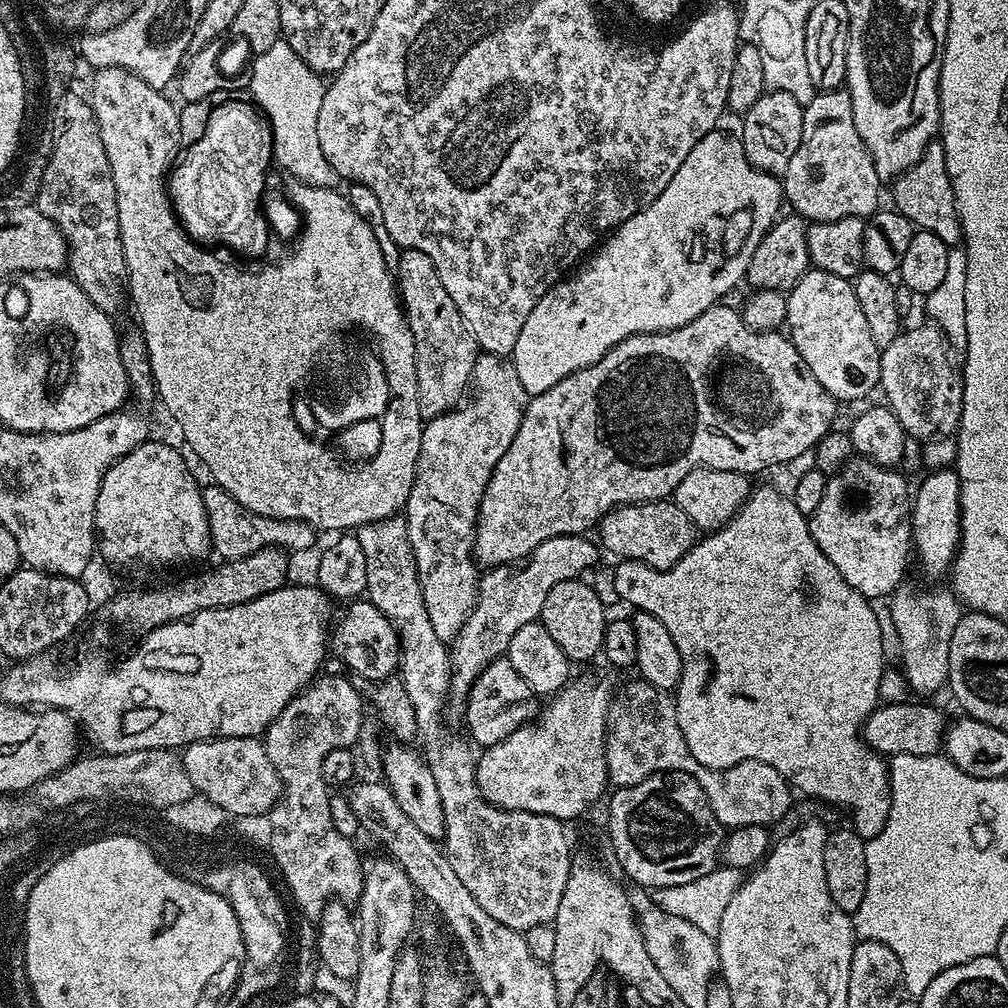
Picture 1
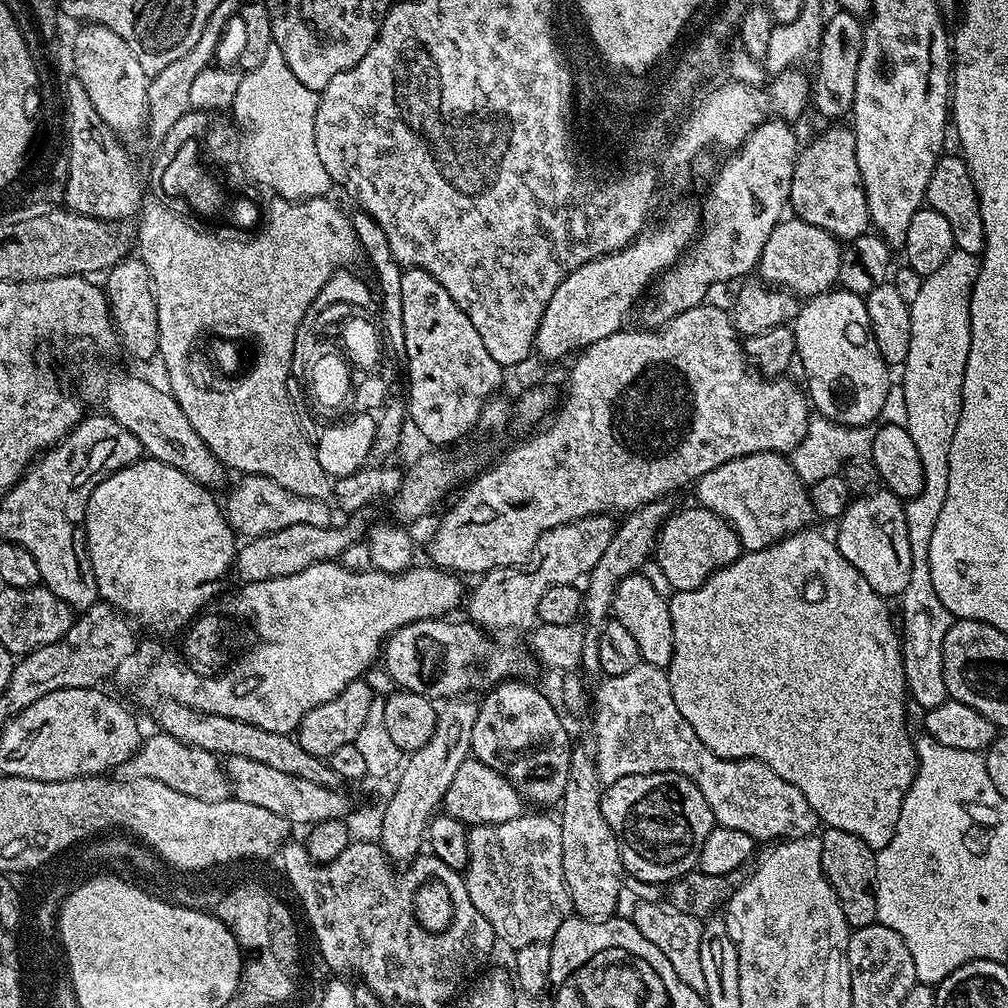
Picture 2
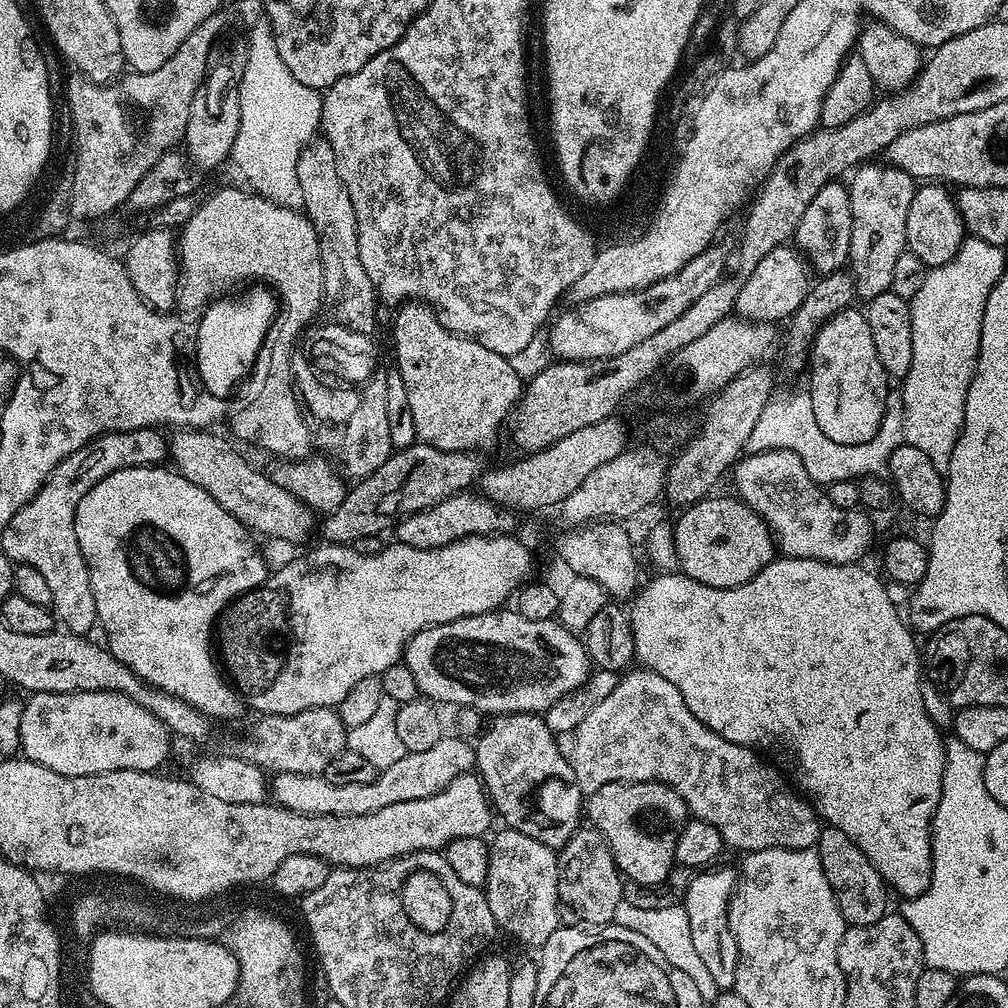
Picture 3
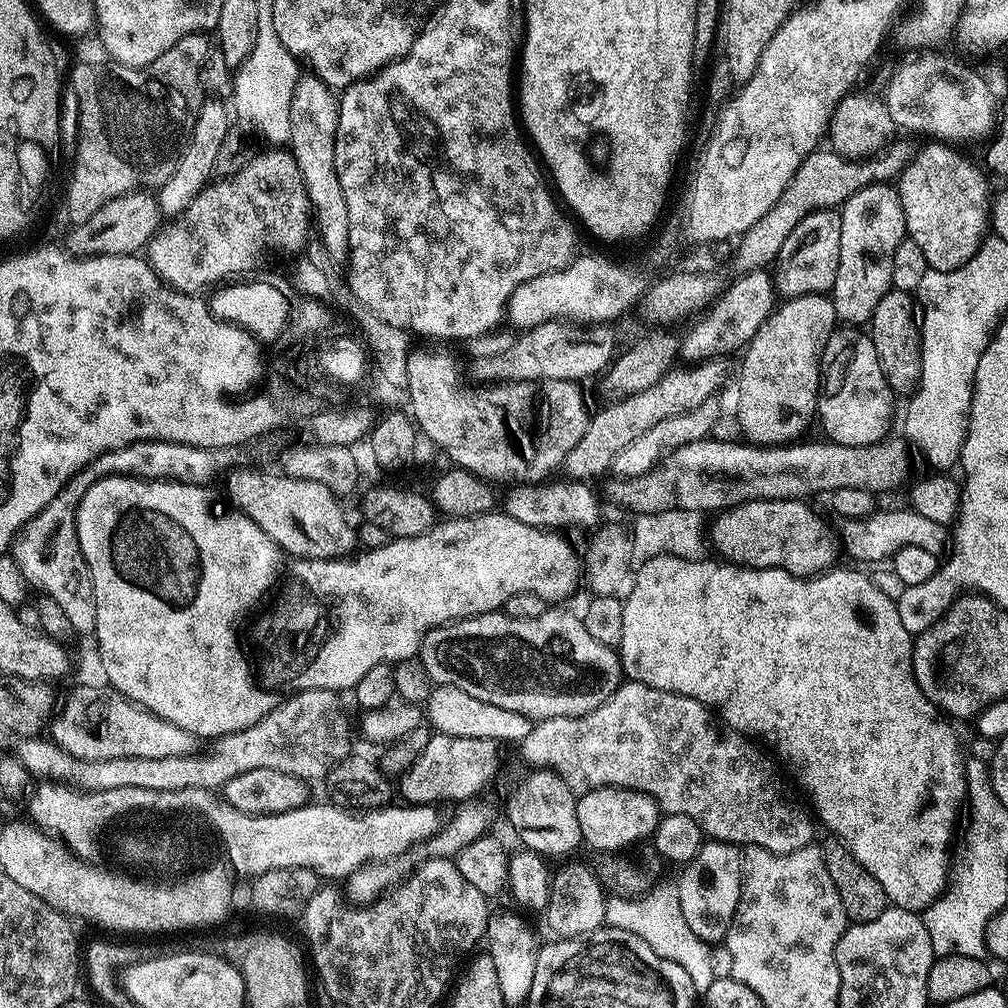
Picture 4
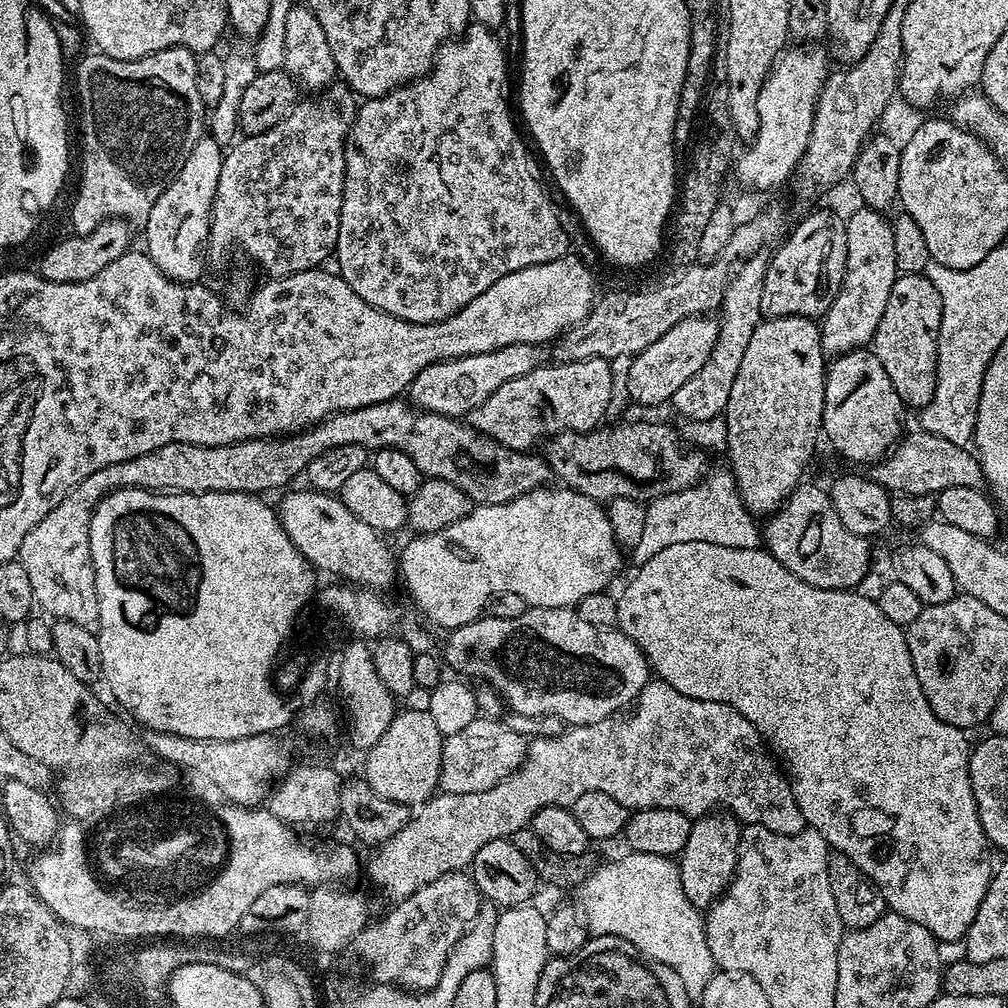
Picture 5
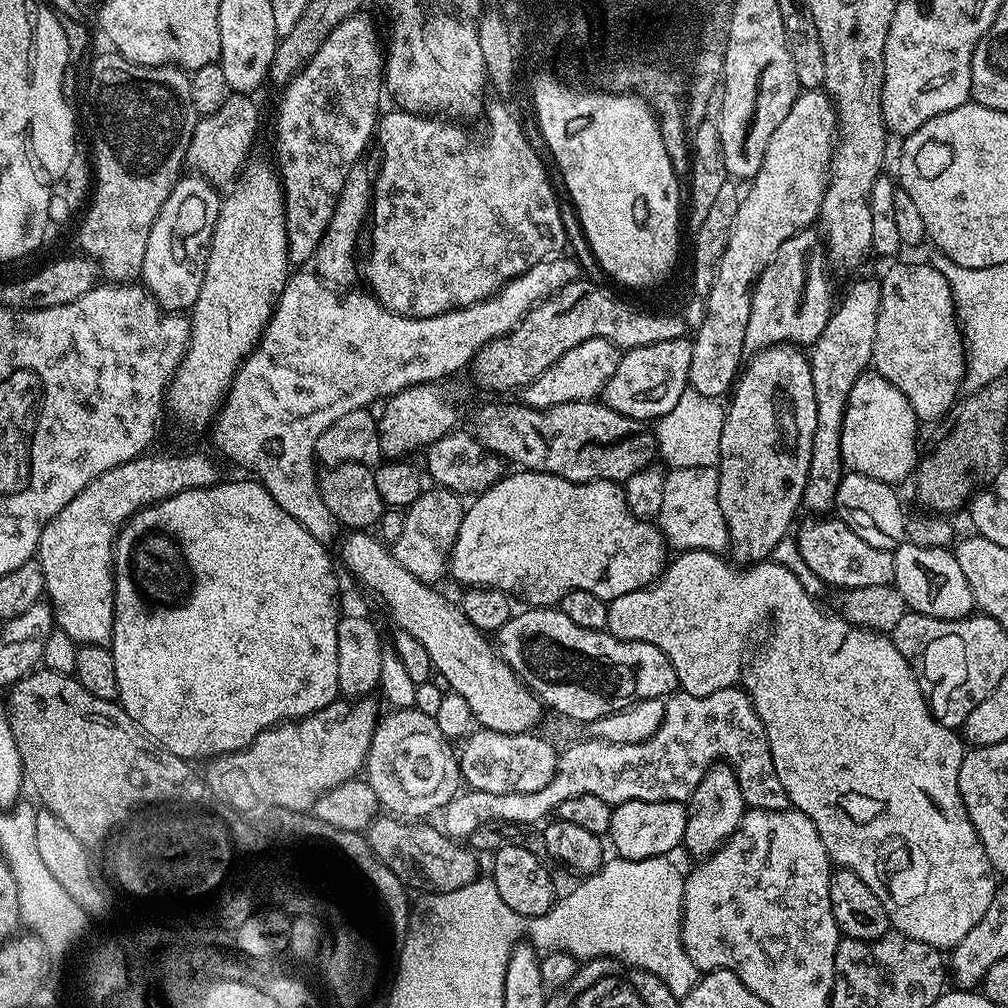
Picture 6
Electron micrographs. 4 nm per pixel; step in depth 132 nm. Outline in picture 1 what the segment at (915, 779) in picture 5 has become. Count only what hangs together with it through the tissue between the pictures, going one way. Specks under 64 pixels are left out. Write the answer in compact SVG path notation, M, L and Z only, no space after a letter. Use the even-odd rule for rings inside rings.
M759 488L751 493L749 500L724 527L701 535L692 545L692 549L673 568L651 568L637 560L620 560L612 572L612 588L632 610L654 614L654 618L658 618L658 622L662 622L662 626L670 630L670 638L674 638L674 646L678 646L678 654L682 654L682 678L674 690L678 726L682 726L682 738L686 738L690 754L694 754L694 758L698 758L702 766L721 772L730 766L738 766L738 762L766 762L766 766L774 766L774 770L778 770L778 774L782 774L797 793L834 804L843 810L846 816L852 819L851 827L867 841L877 836L882 826L886 826L892 801L889 761L881 753L875 752L862 735L868 717L881 703L884 632L880 629L880 620L876 617L876 612L872 609L875 607L868 597L858 594L858 590L854 590L850 582L846 582L846 578L838 574L838 566L834 566L834 562L830 562L830 558L822 554L818 542L814 542L812 532L808 529L809 517L802 515L798 506L794 506L791 495L784 493L783 496L776 488Z

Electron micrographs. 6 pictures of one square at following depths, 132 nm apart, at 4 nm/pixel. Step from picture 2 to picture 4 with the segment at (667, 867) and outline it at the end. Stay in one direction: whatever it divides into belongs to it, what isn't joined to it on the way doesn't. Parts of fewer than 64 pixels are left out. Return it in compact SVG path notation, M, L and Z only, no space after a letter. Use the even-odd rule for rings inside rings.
M605 786L592 788L588 792L579 793L576 801L578 826L582 829L582 841L592 847L593 853L618 852L636 844L639 840L647 841L662 815L654 798L645 792L635 792L629 788L613 788Z

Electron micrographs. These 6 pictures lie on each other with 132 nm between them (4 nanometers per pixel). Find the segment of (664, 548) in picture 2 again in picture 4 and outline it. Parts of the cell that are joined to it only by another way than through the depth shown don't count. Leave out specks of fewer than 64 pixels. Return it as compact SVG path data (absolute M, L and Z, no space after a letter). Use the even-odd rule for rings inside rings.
M803 499L798 500L751 500L750 502L746 502L745 504L739 504L736 508L727 509L719 515L715 517L716 522L713 526L710 526L710 540L716 543L716 548L721 557L725 561L739 564L745 568L781 568L782 570L786 570L790 574L794 574L795 576L809 577L809 576L818 576L822 572L827 572L829 569L833 567L837 563L836 560L839 556L842 556L842 544L838 539L837 533L834 531L834 528L831 528L830 525L827 524L826 521L823 520L822 517L819 516L818 513L815 512L814 509L811 508L810 505L804 504Z

